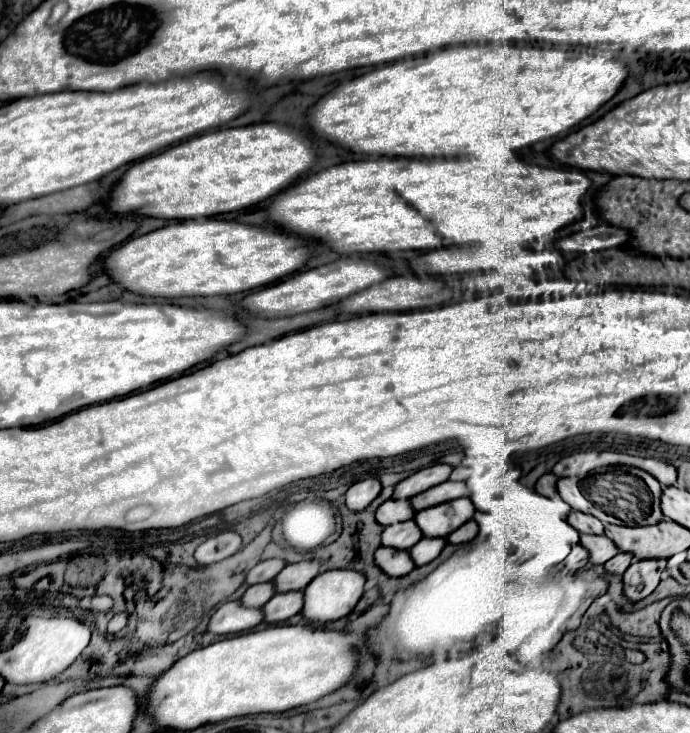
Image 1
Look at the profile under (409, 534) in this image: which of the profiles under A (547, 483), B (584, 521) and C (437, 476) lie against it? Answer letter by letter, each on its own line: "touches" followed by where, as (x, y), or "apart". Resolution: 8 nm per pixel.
A: apart
B: apart
C: apart

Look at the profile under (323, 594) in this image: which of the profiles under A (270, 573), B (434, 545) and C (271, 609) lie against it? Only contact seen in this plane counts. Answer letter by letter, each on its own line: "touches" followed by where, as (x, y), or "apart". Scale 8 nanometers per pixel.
A: apart
B: apart
C: touches (303, 601)

